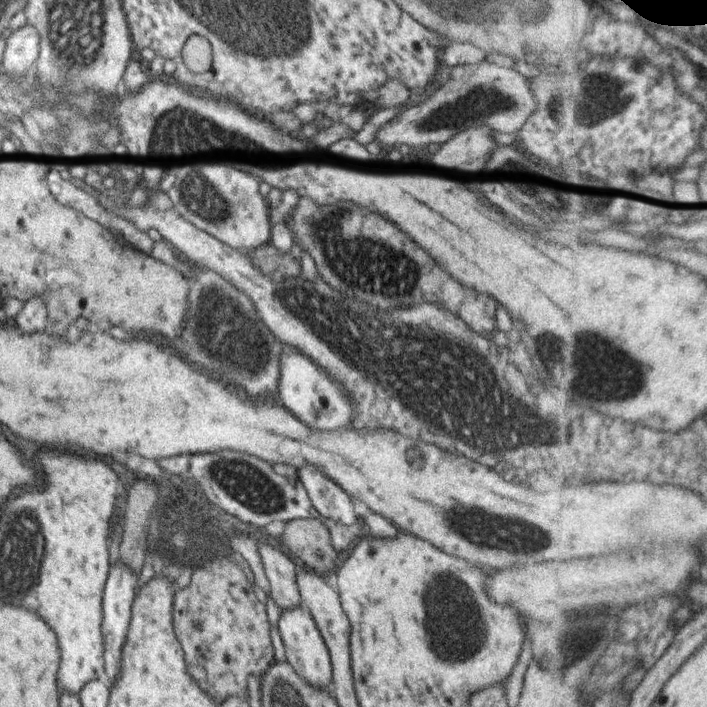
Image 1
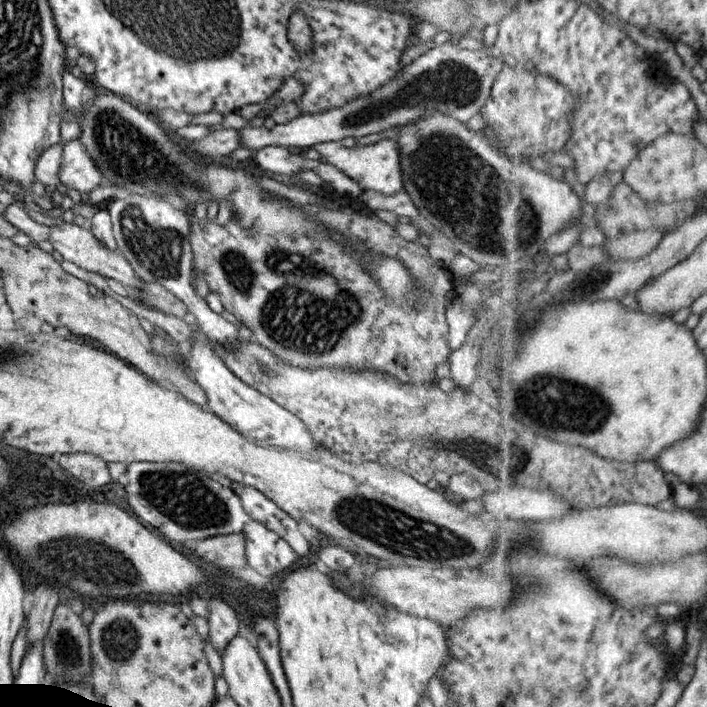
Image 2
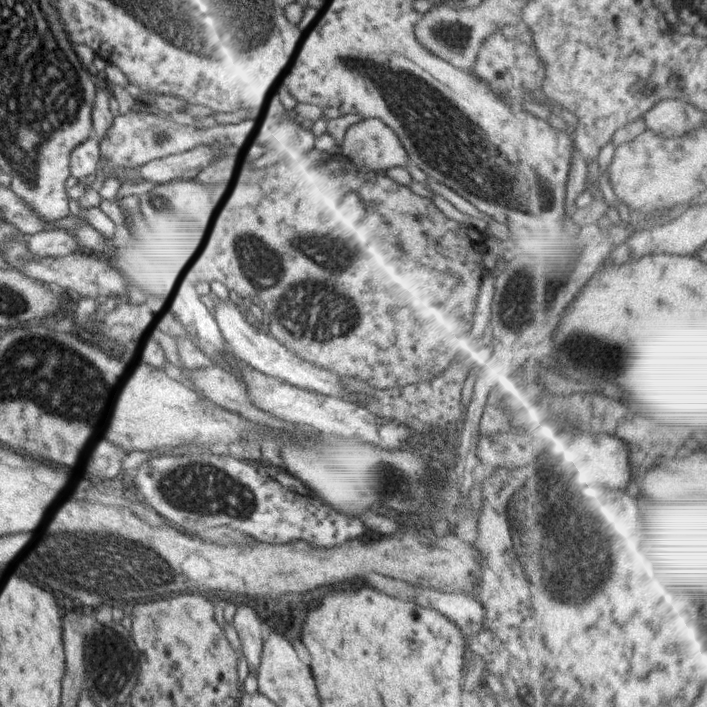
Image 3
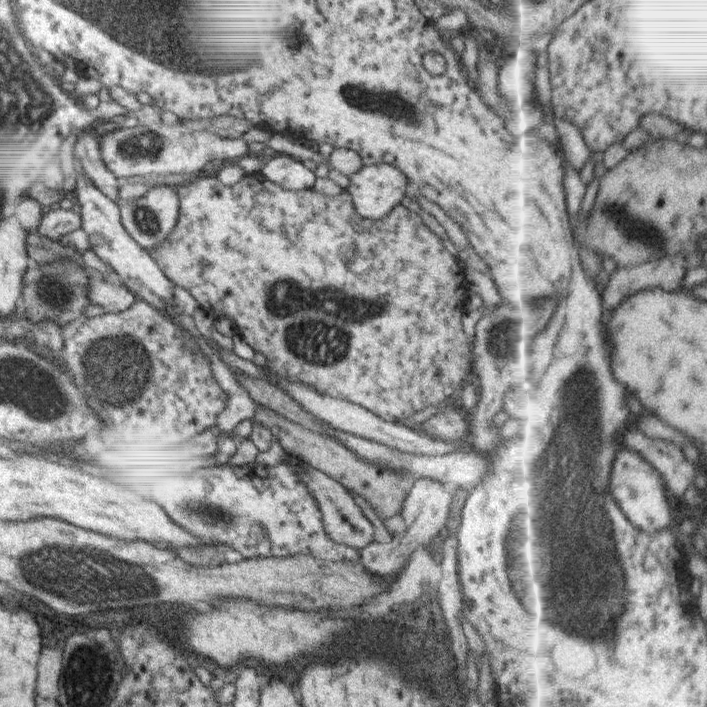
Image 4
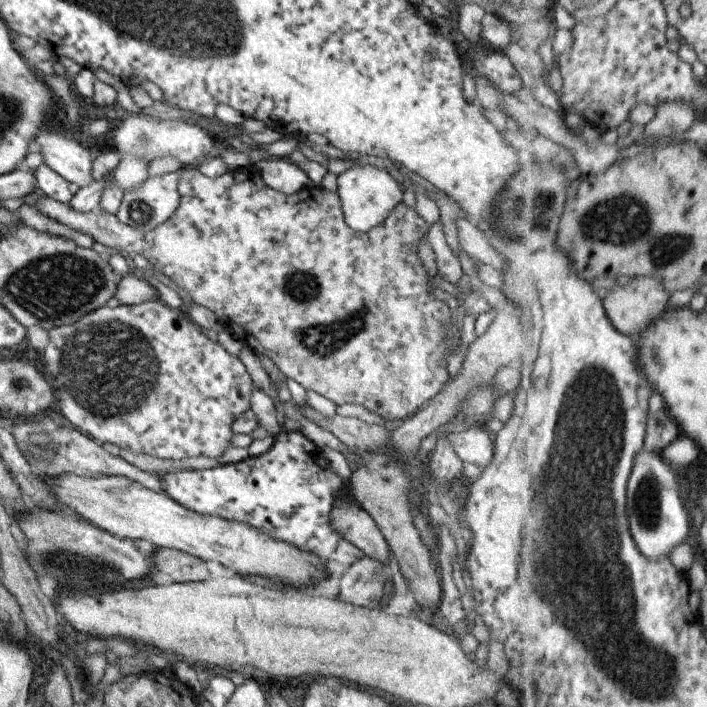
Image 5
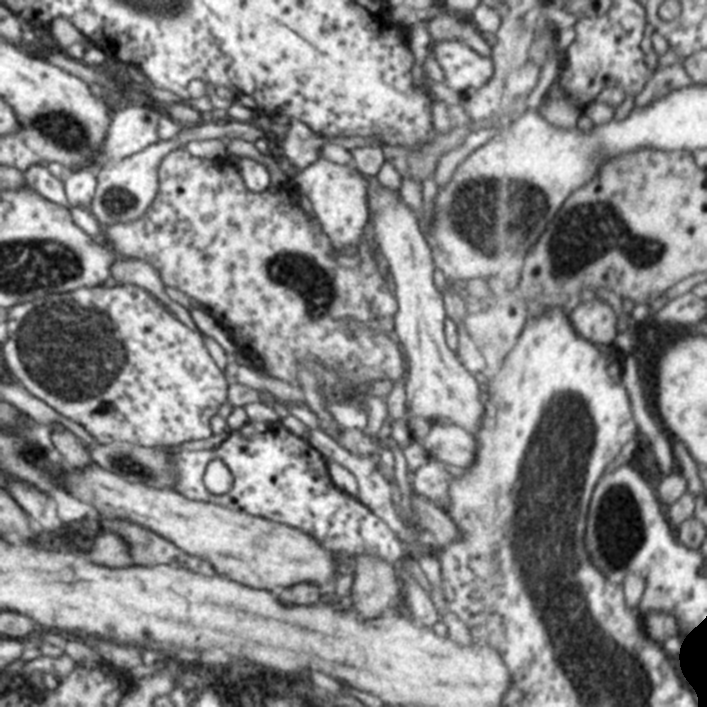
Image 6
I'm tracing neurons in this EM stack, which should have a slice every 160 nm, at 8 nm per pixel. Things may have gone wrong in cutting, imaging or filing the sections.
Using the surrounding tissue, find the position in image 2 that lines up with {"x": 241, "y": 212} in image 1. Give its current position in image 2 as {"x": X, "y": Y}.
{"x": 182, "y": 259}

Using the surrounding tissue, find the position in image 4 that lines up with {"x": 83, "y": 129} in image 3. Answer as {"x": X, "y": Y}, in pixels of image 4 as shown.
{"x": 61, "y": 145}

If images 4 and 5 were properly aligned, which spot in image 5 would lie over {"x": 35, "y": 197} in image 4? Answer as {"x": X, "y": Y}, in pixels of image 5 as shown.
{"x": 35, "y": 192}

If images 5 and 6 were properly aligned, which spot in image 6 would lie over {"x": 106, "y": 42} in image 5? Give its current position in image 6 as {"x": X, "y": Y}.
{"x": 90, "y": 23}

